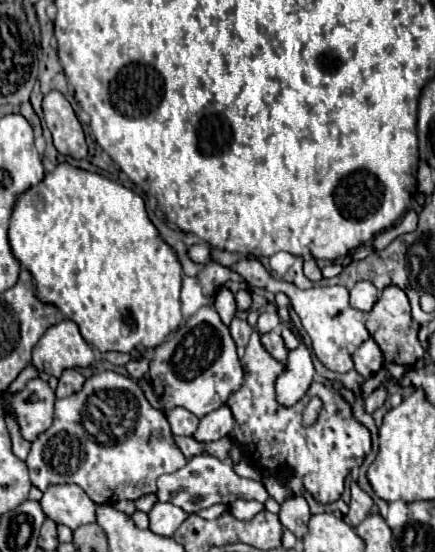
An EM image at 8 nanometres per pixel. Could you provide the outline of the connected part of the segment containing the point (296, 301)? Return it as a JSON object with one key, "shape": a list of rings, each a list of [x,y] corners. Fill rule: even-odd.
{"shape":[[[272,276],[272,284],[266,290],[284,292],[288,296],[292,308],[298,312],[302,326],[312,340],[312,348],[314,348],[316,358],[328,370],[342,374],[342,372],[348,372],[354,368],[352,354],[356,352],[356,348],[362,342],[366,342],[370,338],[370,332],[366,330],[366,316],[368,314],[350,306],[346,286],[314,286],[308,290],[300,290],[292,282],[278,280]]]}

